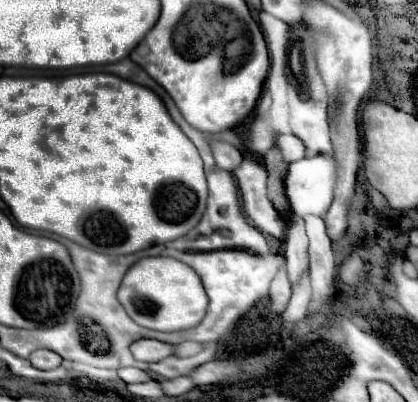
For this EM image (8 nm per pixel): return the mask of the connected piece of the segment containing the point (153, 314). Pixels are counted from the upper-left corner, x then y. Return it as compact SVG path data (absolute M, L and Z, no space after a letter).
M150 256L132 264L118 288L118 302L140 326L160 332L176 332L196 326L208 306L204 286L194 270L176 258Z

